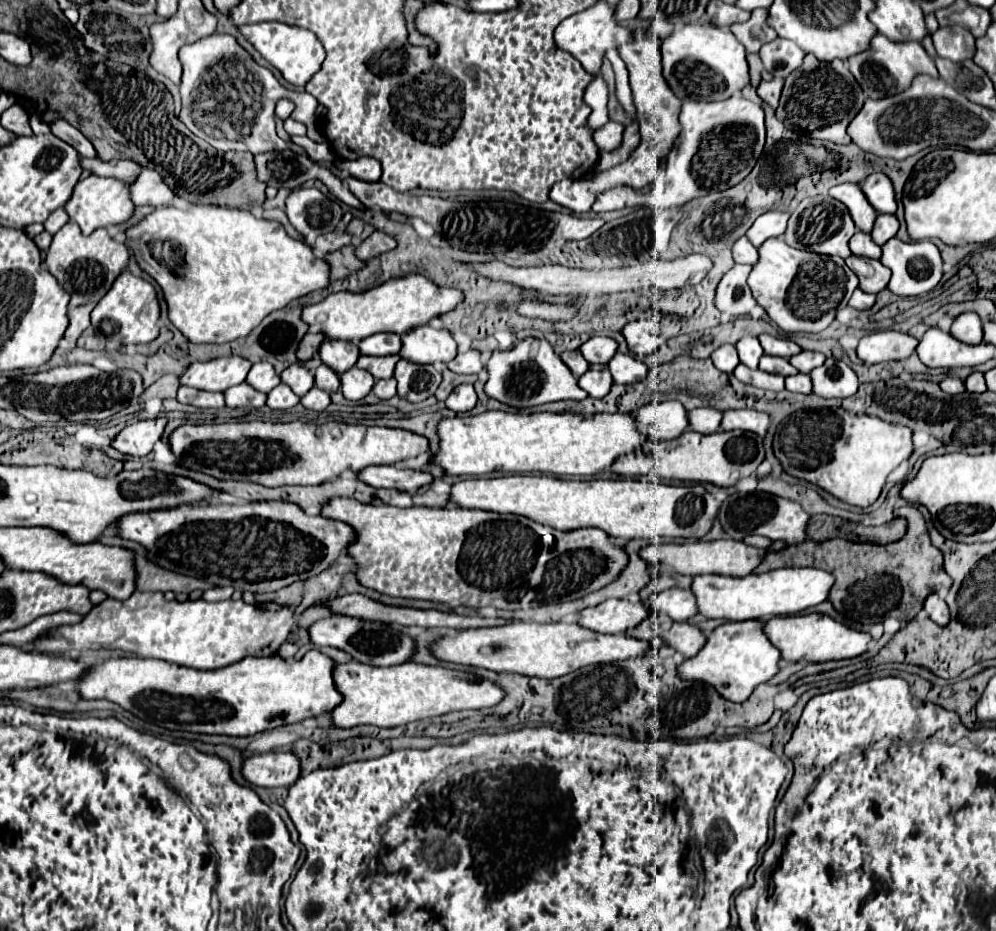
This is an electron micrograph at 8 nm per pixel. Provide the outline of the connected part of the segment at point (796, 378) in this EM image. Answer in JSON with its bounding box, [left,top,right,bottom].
[785,373,811,393]

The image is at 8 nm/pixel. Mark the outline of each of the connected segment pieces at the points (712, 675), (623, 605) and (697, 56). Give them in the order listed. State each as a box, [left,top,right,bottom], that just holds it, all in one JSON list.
[[679,621,781,703],[579,599,653,633],[663,23,749,101]]

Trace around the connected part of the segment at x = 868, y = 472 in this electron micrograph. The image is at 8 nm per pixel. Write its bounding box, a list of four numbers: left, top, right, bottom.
[773,407,913,507]

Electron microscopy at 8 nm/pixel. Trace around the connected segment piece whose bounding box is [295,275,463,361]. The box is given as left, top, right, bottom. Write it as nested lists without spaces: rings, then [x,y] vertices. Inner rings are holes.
[[[423,275],[391,277],[389,281],[385,281],[377,287],[371,287],[363,293],[355,293],[355,291],[331,293],[331,295],[327,295],[327,299],[319,301],[315,305],[303,307],[301,321],[307,323],[311,327],[311,331],[319,331],[319,333],[307,333],[301,339],[295,355],[299,361],[311,359],[313,353],[317,353],[317,349],[325,337],[359,343],[361,339],[373,335],[373,333],[381,333],[381,331],[391,331],[391,333],[403,335],[405,331],[409,331],[417,325],[425,325],[431,317],[451,311],[455,305],[461,303],[461,299],[463,299],[461,291],[441,289],[441,287],[433,285],[429,279],[425,279]]]

